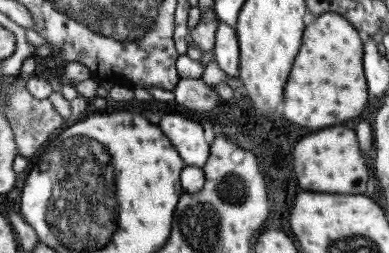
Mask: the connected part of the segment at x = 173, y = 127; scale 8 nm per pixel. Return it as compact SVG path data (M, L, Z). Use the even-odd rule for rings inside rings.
M166 113L159 120L157 127L176 149L184 166L202 169L209 155L209 145L204 140L202 126L176 113Z

